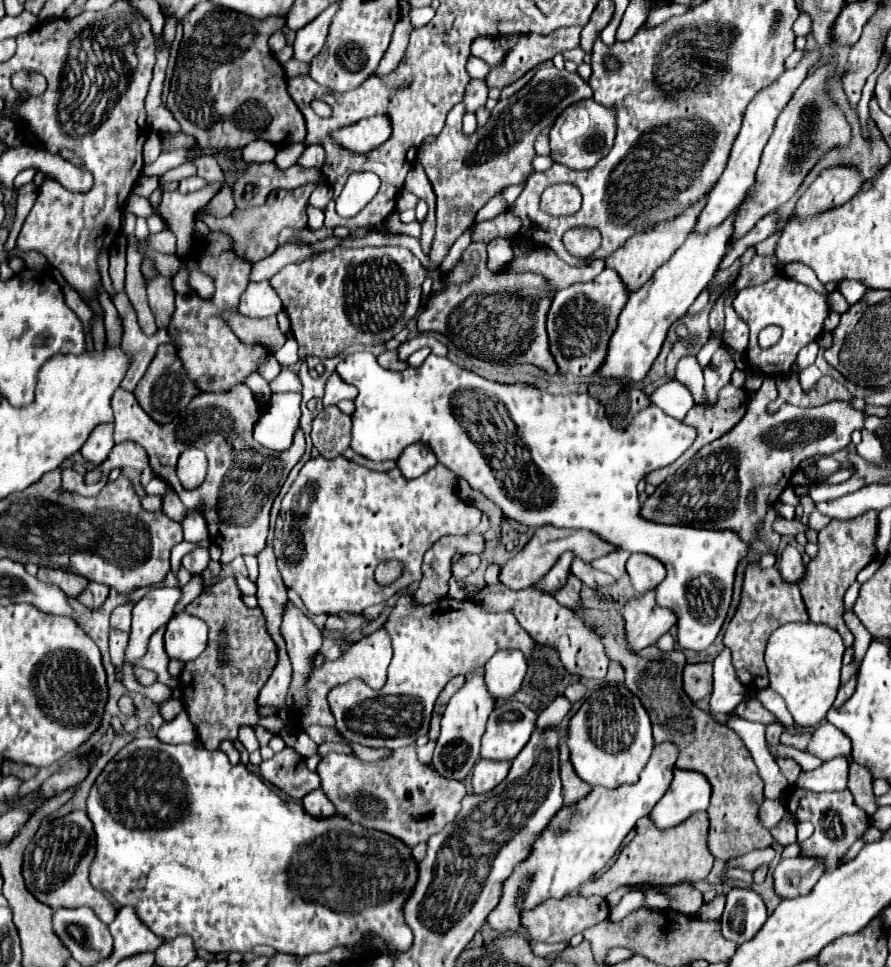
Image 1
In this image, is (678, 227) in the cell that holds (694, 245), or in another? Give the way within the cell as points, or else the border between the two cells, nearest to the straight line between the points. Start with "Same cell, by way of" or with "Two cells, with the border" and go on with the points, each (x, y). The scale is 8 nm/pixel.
Two cells, with the border (631, 293), (635, 293), (640, 289), (652, 277), (654, 271), (664, 265), (676, 253), (684, 244), (684, 241), (686, 241), (688, 235), (694, 230)

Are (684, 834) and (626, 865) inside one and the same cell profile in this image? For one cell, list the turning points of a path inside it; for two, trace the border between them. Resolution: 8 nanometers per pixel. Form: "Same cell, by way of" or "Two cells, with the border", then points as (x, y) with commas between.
Same cell, by way of (654, 852)

